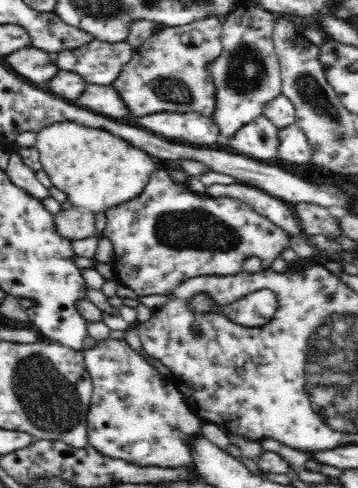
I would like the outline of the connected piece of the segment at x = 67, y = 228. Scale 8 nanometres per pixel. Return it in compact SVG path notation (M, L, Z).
M74 206L67 210L61 209L54 215L54 223L58 233L71 241L96 235L92 211L81 210Z

